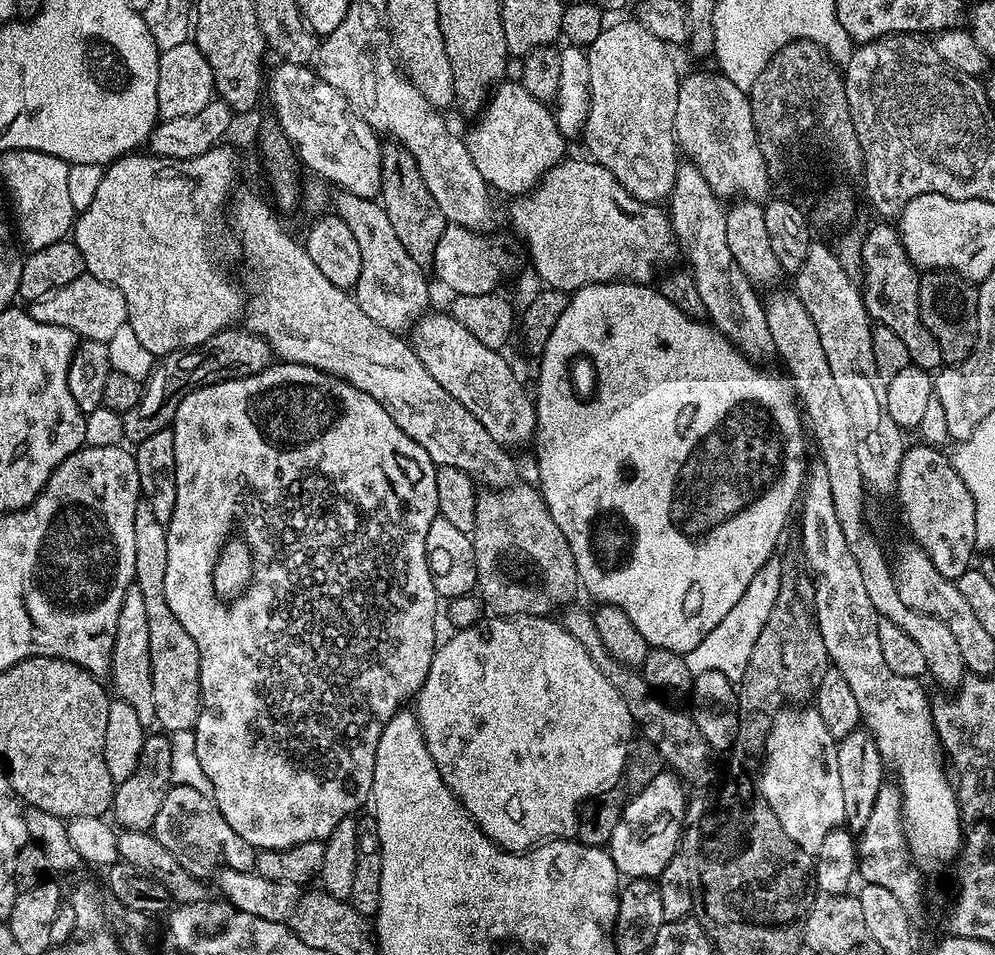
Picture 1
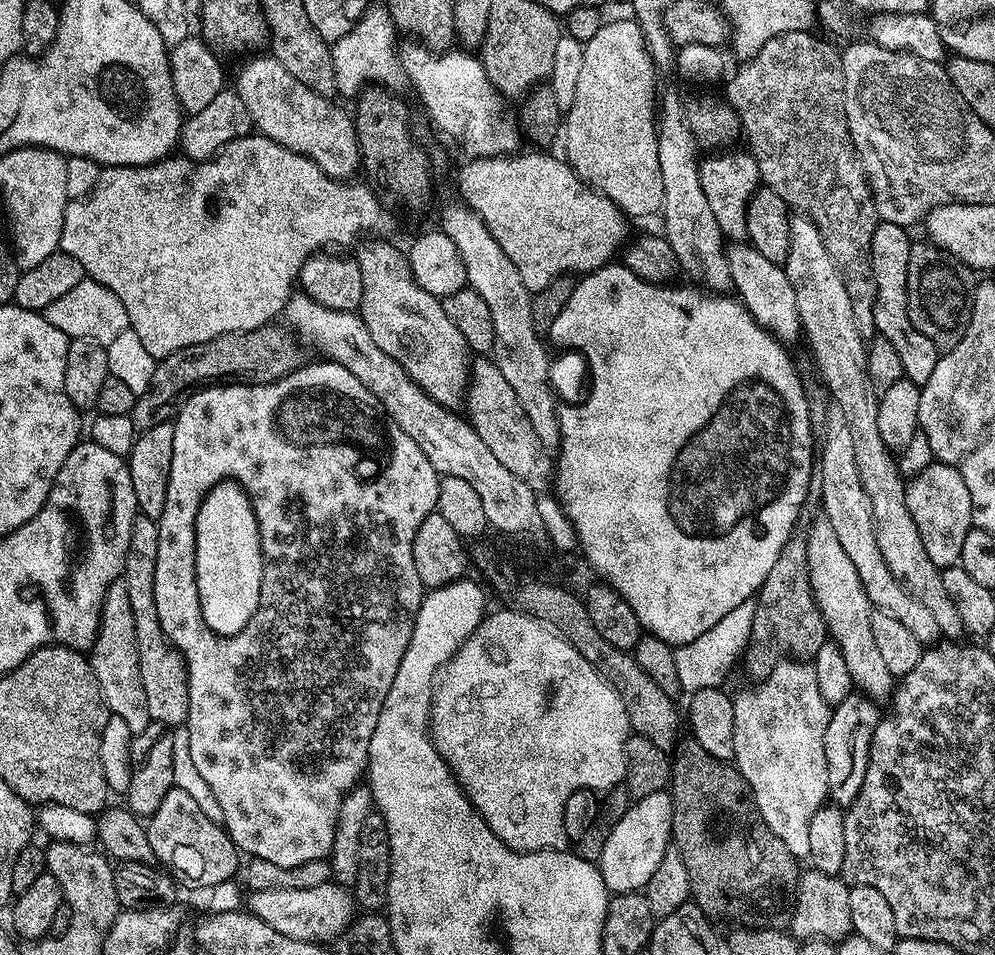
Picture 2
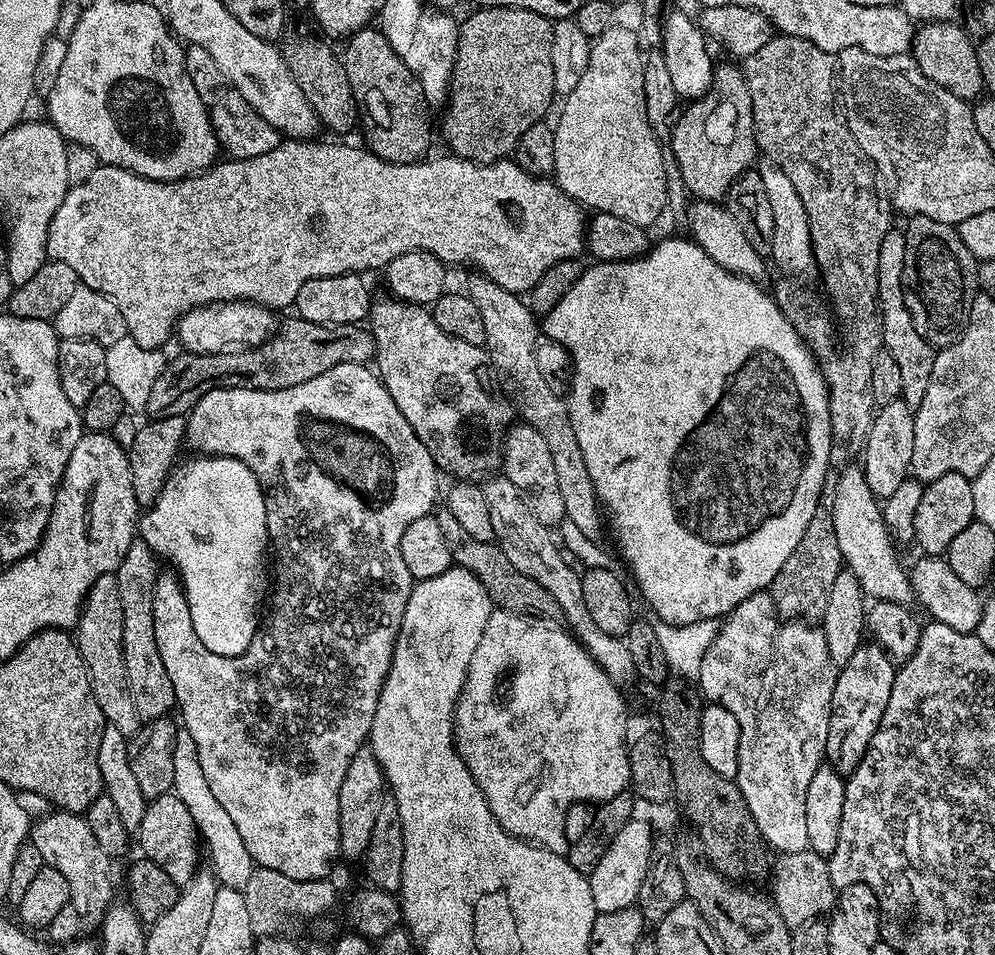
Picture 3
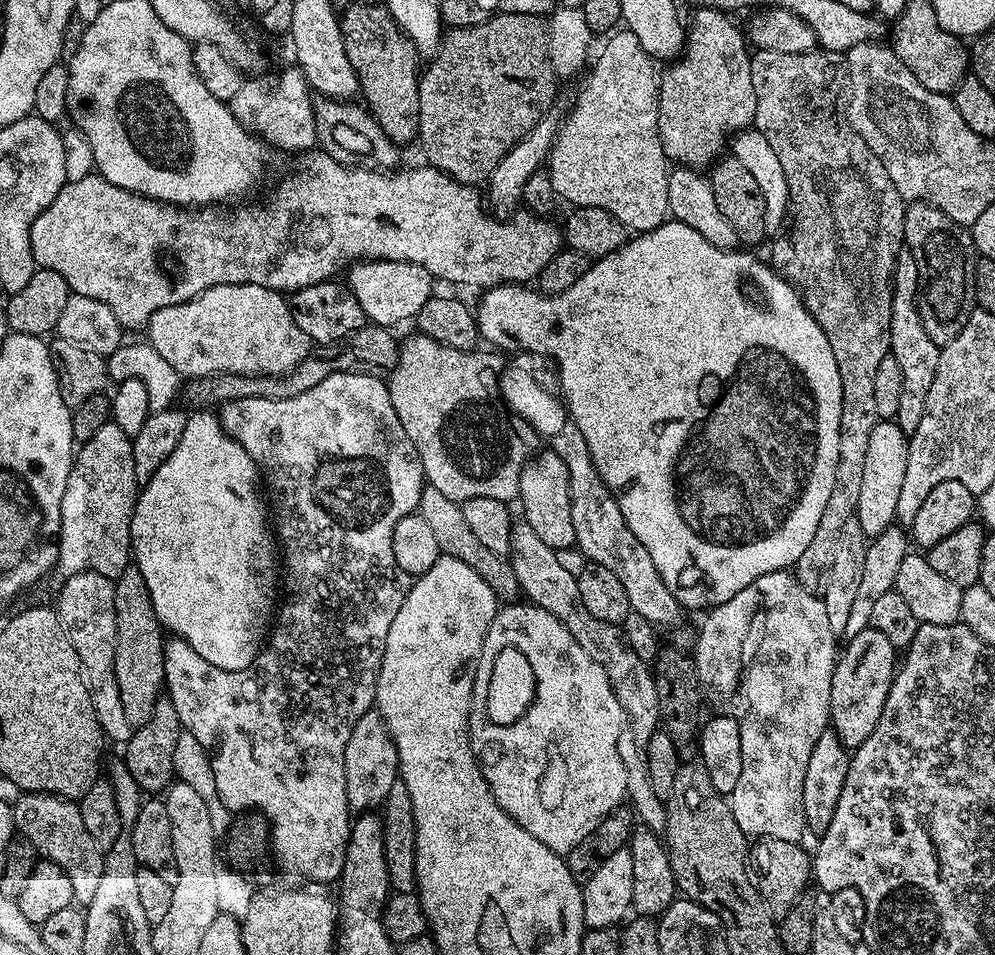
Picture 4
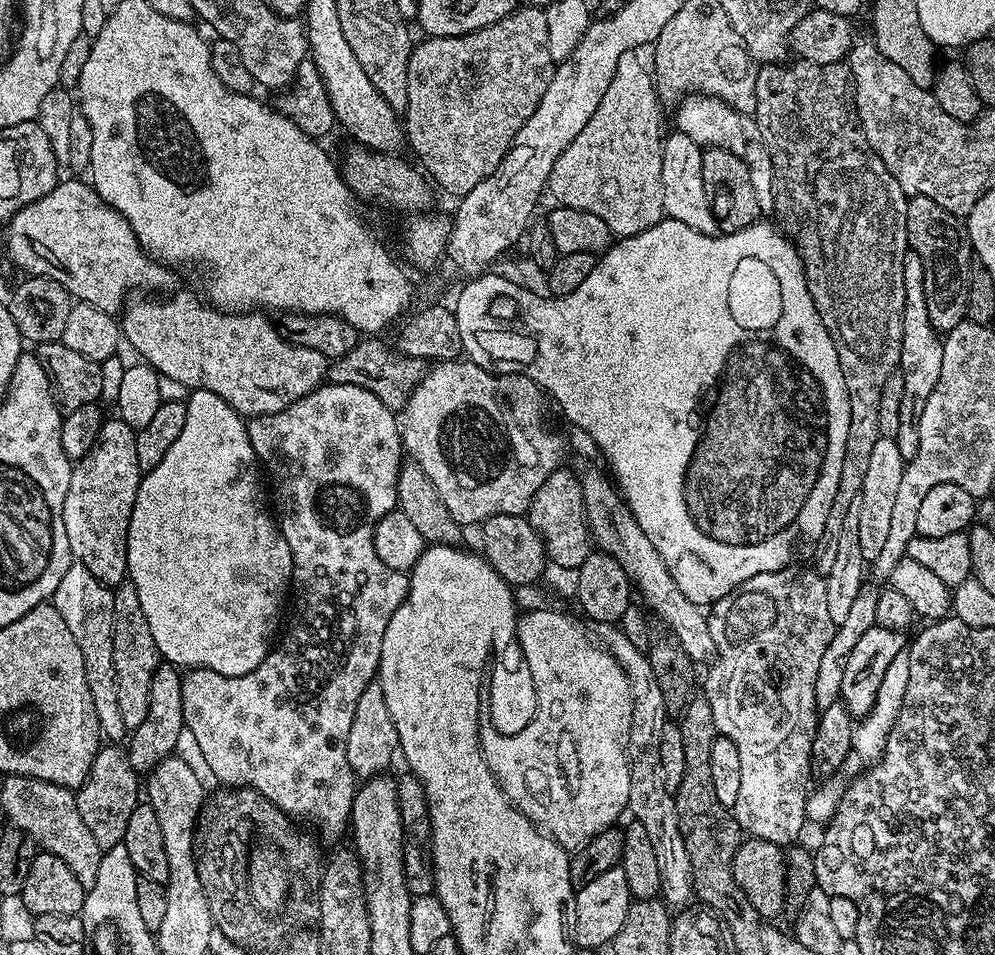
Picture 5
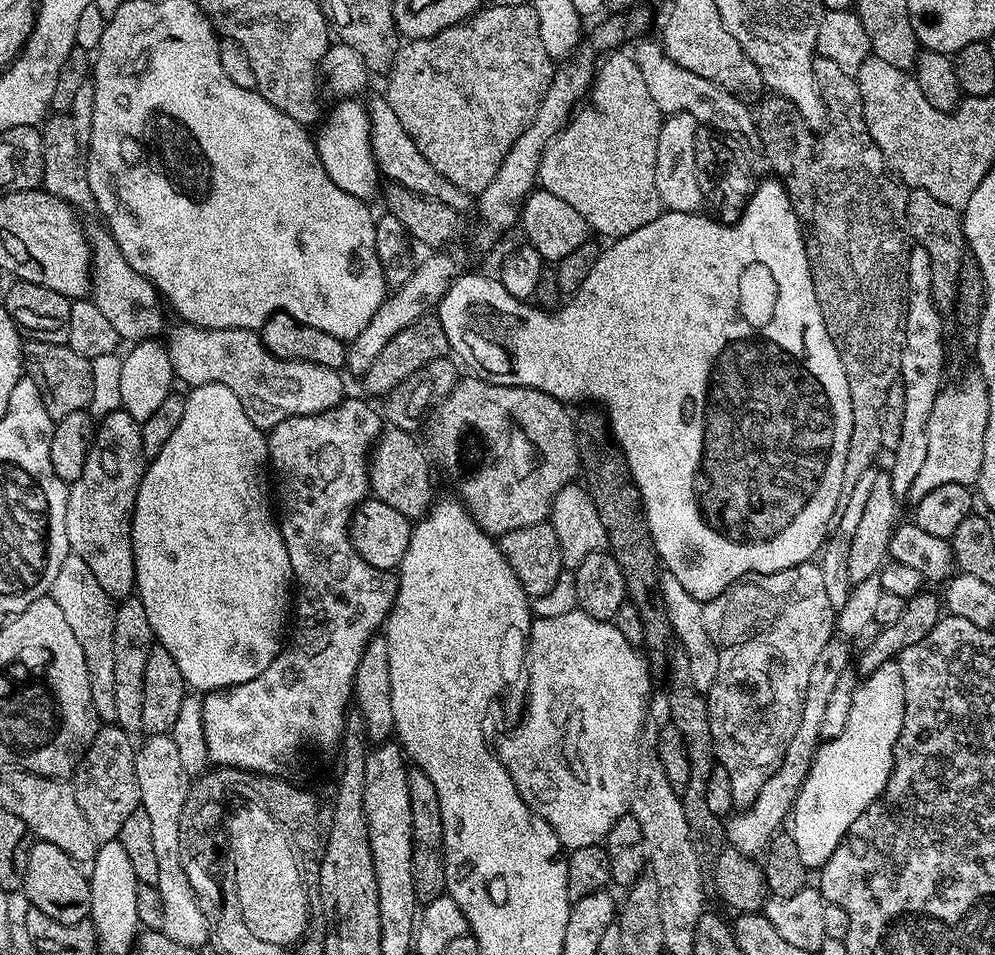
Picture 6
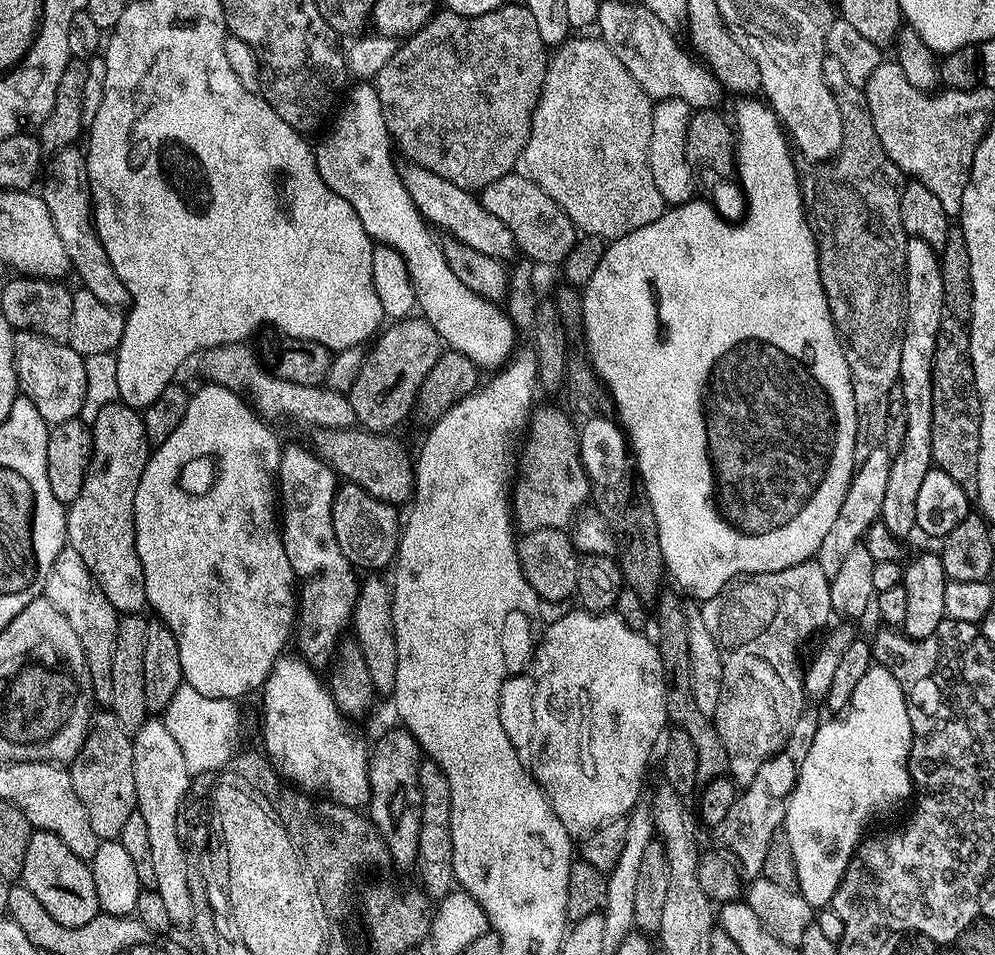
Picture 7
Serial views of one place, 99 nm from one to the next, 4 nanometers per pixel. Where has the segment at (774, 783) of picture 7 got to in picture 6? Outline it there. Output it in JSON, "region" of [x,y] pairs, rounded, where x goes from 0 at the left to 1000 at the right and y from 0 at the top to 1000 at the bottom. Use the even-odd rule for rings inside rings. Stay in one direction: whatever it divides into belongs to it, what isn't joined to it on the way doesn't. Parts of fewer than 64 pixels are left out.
{"region":[[[837,668],[826,679],[821,692],[818,693],[817,701],[814,702],[813,717],[810,718],[803,762],[798,766],[798,772],[795,774],[794,781],[791,782],[788,796],[782,807],[777,809],[774,816],[767,821],[766,827],[756,844],[739,851],[729,860],[729,879],[735,887],[744,892],[755,896],[767,893],[773,881],[787,864],[785,863],[786,859],[789,860],[795,851],[800,834],[812,813],[813,802],[826,778],[825,766],[831,733],[835,730],[835,724],[838,723],[843,707],[850,704],[855,696],[853,695],[854,679],[851,674],[853,673],[849,669]]]}

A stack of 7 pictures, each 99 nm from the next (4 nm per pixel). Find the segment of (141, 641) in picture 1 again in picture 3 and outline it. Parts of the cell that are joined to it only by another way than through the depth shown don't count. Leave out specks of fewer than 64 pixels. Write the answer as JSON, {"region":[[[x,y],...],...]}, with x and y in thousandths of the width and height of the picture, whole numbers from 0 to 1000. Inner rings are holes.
{"region":[[[116,602],[101,603],[94,614],[90,614],[84,626],[84,638],[80,640],[80,650],[74,659],[74,669],[82,685],[86,706],[90,710],[90,723],[103,739],[106,755],[114,758],[124,771],[137,773],[142,770],[143,755],[135,735],[129,726],[127,697],[123,685],[123,625],[119,622]]]}

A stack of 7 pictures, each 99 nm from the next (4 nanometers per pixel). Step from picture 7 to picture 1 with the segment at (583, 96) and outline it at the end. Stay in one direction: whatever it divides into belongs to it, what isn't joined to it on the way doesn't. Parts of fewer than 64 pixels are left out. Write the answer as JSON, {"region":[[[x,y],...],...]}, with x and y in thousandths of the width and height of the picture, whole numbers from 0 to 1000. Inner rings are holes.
{"region":[[[631,19],[624,25],[612,24],[589,53],[593,65],[593,115],[585,148],[591,154],[590,162],[609,174],[637,207],[650,214],[670,210],[681,171],[677,119],[685,83],[671,55],[672,47]]]}

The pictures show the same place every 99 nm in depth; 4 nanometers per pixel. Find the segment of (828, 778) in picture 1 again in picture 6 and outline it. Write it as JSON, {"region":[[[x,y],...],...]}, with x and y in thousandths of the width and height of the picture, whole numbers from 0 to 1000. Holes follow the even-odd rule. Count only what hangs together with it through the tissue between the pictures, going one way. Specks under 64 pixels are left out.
{"region":[[[820,588],[741,607],[708,632],[710,664],[714,664],[718,676],[724,680],[722,710],[710,727],[714,769],[718,769],[723,803],[734,810],[741,847],[756,844],[767,821],[787,798],[798,766],[803,762],[814,702],[826,679],[838,668],[840,643],[834,622],[830,622],[828,599]]]}

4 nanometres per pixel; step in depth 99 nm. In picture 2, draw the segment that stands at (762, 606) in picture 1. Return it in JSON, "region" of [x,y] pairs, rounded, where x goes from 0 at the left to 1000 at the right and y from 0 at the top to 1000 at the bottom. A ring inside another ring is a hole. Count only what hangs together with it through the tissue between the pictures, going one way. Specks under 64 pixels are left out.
{"region":[[[754,627],[750,630],[746,630],[746,635],[738,635],[738,639],[734,639],[734,643],[730,643],[730,647],[726,647],[726,651],[721,651],[720,654],[718,654],[718,657],[716,657],[714,660],[710,660],[710,664],[706,664],[706,668],[697,668],[697,672],[693,672],[692,674],[685,674],[679,679],[679,684],[677,685],[677,697],[681,697],[681,710],[683,711],[683,719],[688,726],[694,727],[701,725],[702,723],[706,723],[707,720],[721,719],[721,717],[725,715],[724,711],[727,710],[728,703],[730,703],[731,699],[739,693],[739,691],[741,694],[742,689],[747,688],[748,681],[752,676],[752,669],[756,663],[756,657],[758,655],[758,643],[760,642],[760,634],[761,629],[759,627]]]}

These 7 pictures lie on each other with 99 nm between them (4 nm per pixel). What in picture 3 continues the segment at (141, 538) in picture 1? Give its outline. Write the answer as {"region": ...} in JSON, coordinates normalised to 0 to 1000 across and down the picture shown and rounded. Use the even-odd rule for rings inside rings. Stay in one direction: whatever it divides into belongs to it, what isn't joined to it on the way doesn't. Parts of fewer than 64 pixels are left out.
{"region":[[[140,563],[131,568],[123,588],[115,600],[119,609],[119,622],[123,625],[123,685],[129,711],[129,726],[139,743],[142,755],[152,756],[170,749],[177,741],[175,718],[167,697],[163,697],[163,685],[159,685],[159,672],[155,668],[155,618],[159,602],[159,584],[151,572]]]}

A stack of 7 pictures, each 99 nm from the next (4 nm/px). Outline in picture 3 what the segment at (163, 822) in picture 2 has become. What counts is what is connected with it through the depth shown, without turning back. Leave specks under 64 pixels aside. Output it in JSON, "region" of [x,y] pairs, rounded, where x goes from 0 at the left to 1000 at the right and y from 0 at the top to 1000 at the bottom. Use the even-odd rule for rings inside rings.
{"region":[[[172,828],[149,839],[143,852],[139,874],[141,888],[145,891],[142,892],[144,899],[163,907],[163,911],[167,911],[167,915],[171,915],[171,919],[175,919],[179,928],[192,924],[199,912],[197,904],[200,903],[201,896],[203,901],[203,892],[199,887],[197,862],[195,857],[191,857],[191,848],[187,848],[187,840],[183,840],[183,836],[179,836],[177,830]]]}

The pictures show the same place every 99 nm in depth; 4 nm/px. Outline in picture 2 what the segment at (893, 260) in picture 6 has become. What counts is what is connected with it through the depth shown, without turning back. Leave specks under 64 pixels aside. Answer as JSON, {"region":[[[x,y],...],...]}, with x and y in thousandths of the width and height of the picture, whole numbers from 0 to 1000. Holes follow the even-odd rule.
{"region":[[[815,32],[787,34],[774,40],[760,59],[743,68],[745,71],[732,88],[730,105],[744,123],[746,142],[752,146],[751,158],[762,170],[767,196],[778,199],[778,203],[797,219],[807,220],[822,237],[826,253],[830,253],[830,262],[834,270],[838,270],[842,287],[846,287],[850,308],[854,308],[858,337],[866,351],[872,354],[880,348],[880,296],[874,270],[874,253],[882,234],[880,212],[870,183],[870,173],[860,158],[850,124],[845,51],[816,37]],[[813,514],[810,526],[804,531],[804,542],[800,547],[800,556],[786,572],[786,580],[782,580],[782,588],[770,601],[770,609],[766,609],[762,621],[762,631],[758,643],[758,655],[748,681],[746,695],[763,714],[780,701],[785,691],[799,689],[811,692],[826,681],[833,669],[832,657],[820,634],[820,627],[814,614],[814,593],[812,592],[812,556],[816,550],[818,538],[825,535],[823,514]]]}

